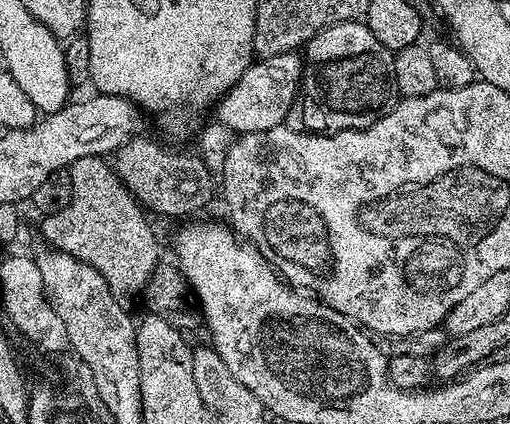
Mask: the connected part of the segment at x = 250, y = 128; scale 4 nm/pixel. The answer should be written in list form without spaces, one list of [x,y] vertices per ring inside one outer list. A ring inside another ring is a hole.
[[[297,53],[279,58],[258,58],[250,63],[244,76],[216,103],[217,121],[235,135],[259,134],[283,125],[291,117],[304,77],[304,62]]]

